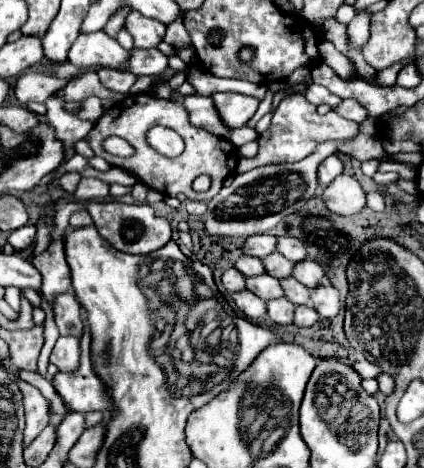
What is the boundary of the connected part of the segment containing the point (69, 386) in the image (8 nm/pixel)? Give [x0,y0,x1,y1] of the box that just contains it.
[51,324,113,414]

